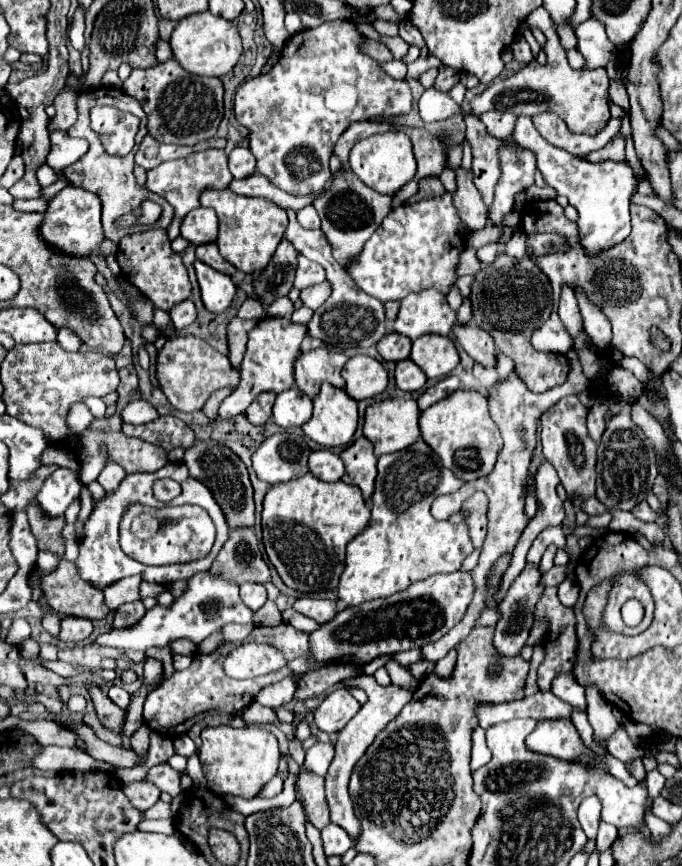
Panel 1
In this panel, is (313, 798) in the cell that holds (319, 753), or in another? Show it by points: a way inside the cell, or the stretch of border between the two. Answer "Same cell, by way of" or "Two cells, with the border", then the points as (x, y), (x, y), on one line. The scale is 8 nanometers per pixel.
Two cells, with the border (302, 768), (309, 769), (313, 773), (318, 773), (320, 776), (325, 777)

